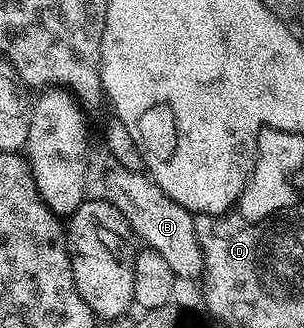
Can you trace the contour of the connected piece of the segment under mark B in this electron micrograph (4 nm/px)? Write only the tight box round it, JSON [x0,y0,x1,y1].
[104,165,205,280]

